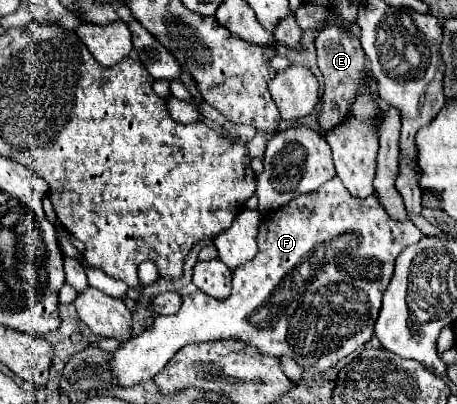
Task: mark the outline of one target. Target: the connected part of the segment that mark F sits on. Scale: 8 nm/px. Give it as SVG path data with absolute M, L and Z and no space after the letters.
M333 177L315 193L295 197L263 219L257 235L259 253L253 261L233 271L233 291L227 299L213 299L201 291L185 295L179 313L167 317L157 315L143 335L123 343L123 347L113 353L111 363L117 385L129 387L143 379L151 379L181 347L217 339L239 339L253 345L259 353L273 357L287 355L303 367L325 371L373 337L373 325L381 309L381 297L393 277L395 259L407 245L421 237L423 233L413 221L393 221L377 197L357 199L341 181L337 181L337 177Z

